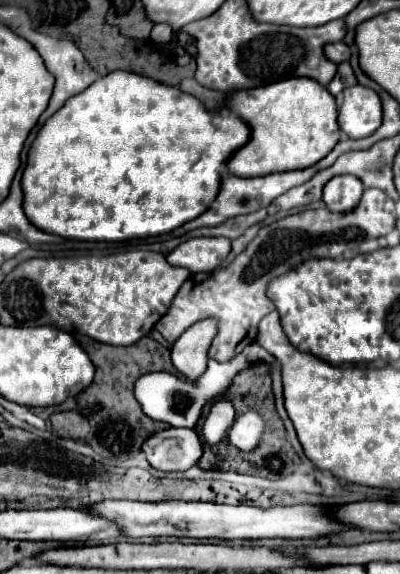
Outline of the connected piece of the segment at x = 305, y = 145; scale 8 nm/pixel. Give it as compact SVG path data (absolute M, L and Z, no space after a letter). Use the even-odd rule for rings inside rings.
M285 79L253 91L229 95L227 105L251 129L251 139L227 161L229 173L237 177L259 177L279 171L305 169L323 159L339 141L337 103L333 95L315 79Z

